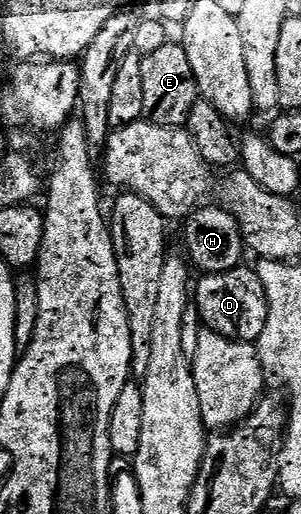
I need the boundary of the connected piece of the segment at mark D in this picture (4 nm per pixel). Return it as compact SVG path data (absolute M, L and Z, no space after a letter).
M241 265L228 272L205 274L194 287L194 305L199 309L205 328L223 337L253 344L265 330L269 301L257 270Z

